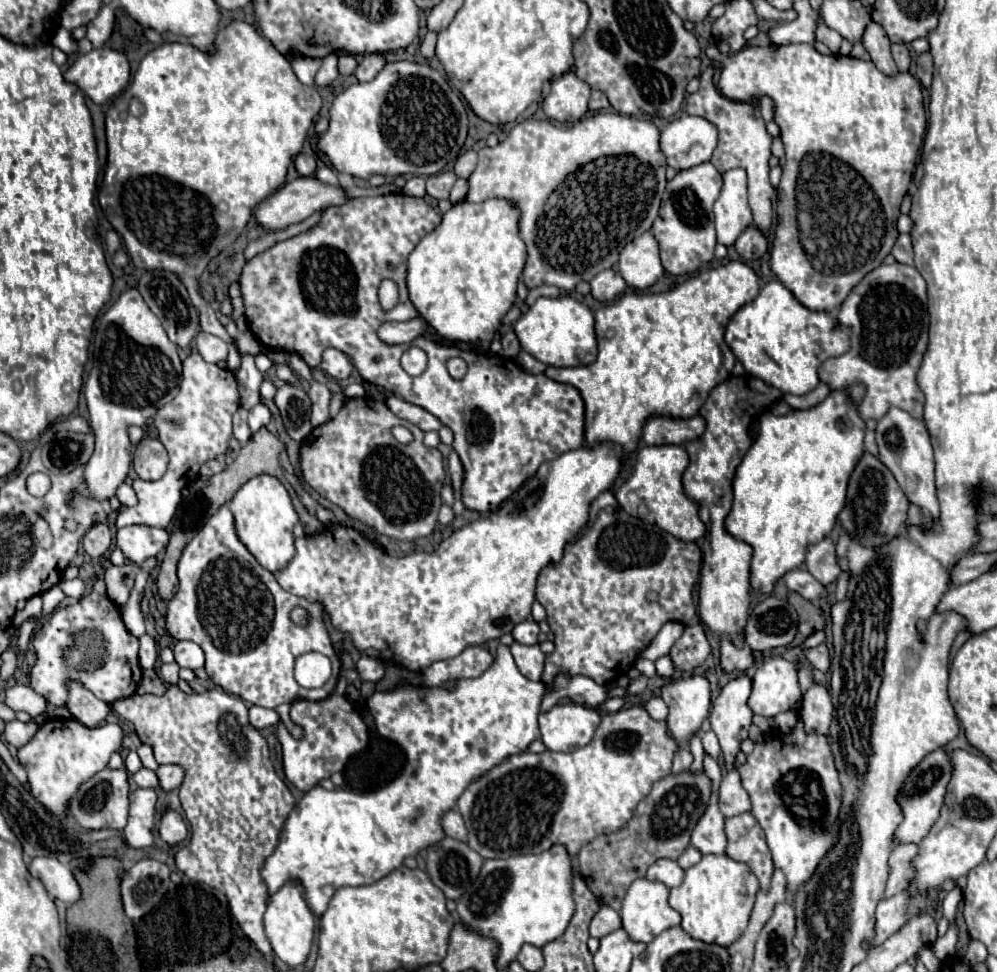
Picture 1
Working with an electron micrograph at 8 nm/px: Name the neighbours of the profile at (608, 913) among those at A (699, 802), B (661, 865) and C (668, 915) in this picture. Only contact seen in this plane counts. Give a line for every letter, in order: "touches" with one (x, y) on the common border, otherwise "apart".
A: touches (610, 907)
B: apart
C: touches (620, 918)

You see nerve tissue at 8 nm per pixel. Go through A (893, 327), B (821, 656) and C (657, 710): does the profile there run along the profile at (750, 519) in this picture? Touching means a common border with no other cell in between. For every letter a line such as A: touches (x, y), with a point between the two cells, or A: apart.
A: touches (862, 398)
B: apart
C: apart

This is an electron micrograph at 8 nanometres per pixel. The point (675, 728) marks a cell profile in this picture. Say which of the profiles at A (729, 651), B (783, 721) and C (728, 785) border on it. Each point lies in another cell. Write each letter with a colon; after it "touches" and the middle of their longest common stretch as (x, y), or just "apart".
A: apart
B: apart
C: apart

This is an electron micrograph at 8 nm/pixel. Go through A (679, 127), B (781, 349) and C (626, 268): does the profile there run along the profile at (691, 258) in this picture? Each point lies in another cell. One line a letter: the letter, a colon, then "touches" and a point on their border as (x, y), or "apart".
A: touches (694, 165)
B: apart
C: touches (659, 251)

